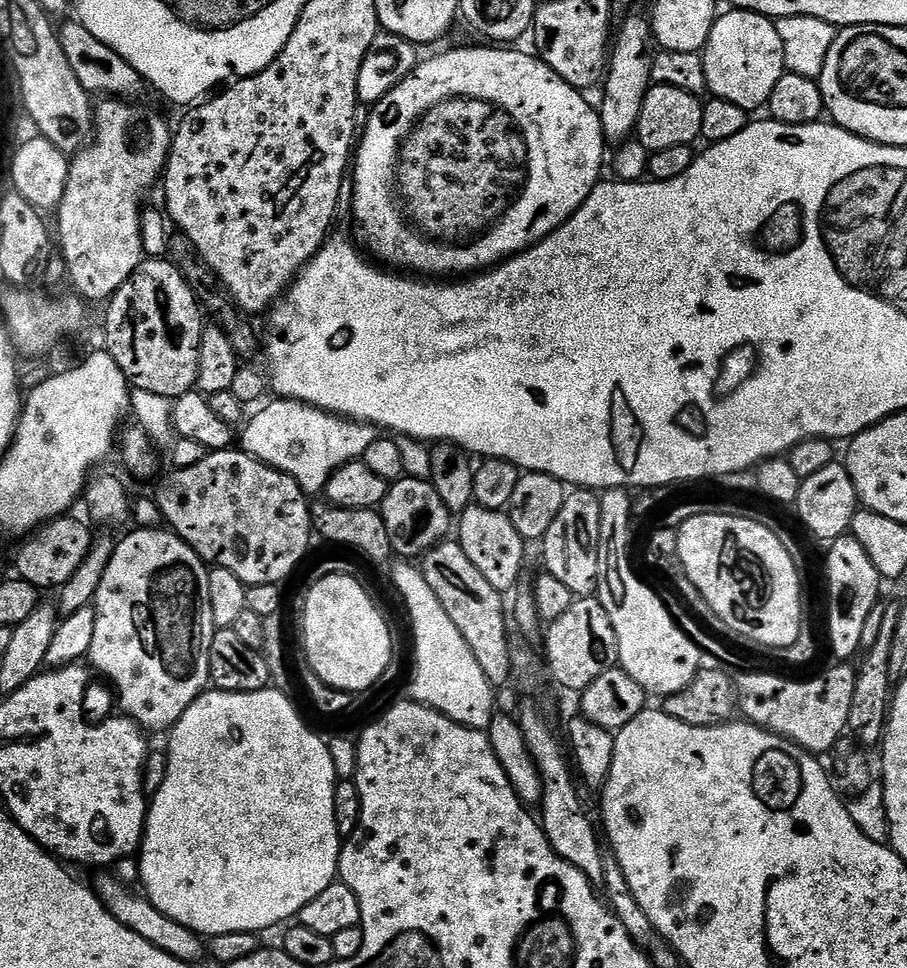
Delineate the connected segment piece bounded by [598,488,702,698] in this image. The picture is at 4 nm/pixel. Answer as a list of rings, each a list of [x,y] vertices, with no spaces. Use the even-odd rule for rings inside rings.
[[[610,488],[607,489],[600,496],[600,541],[598,542],[598,599],[600,605],[606,610],[606,614],[610,618],[610,622],[614,626],[614,634],[616,635],[616,654],[618,657],[619,667],[623,668],[626,674],[630,674],[630,678],[634,678],[634,682],[638,682],[638,686],[644,688],[645,693],[651,694],[652,692],[657,698],[663,698],[674,694],[678,690],[682,690],[690,683],[693,678],[696,677],[696,673],[700,671],[702,667],[702,661],[700,661],[700,648],[683,632],[682,629],[676,625],[676,620],[672,617],[672,612],[670,609],[664,605],[664,600],[655,592],[652,588],[647,588],[642,581],[636,577],[636,572],[632,569],[632,560],[628,557],[628,531],[632,528],[632,523],[634,523],[634,517],[632,514],[632,496],[629,495],[627,491],[623,488]]]

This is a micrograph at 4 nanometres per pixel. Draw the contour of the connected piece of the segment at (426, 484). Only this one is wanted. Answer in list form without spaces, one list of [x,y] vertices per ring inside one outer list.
[[[401,478],[395,481],[378,511],[382,522],[386,522],[386,534],[390,534],[393,553],[400,558],[423,557],[425,552],[429,552],[449,535],[454,524],[453,513],[448,511],[446,502],[438,498],[438,490],[434,490],[434,486],[427,480]]]

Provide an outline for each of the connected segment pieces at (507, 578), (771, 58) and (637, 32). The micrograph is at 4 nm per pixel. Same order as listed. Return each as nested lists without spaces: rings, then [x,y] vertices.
[[[474,502],[465,512],[459,513],[454,532],[457,532],[455,535],[462,550],[466,550],[466,558],[470,558],[470,562],[478,566],[478,571],[486,577],[490,586],[494,586],[494,590],[508,594],[508,591],[511,593],[521,583],[520,563],[524,560],[526,542],[518,534],[518,530],[514,530],[514,522],[510,522],[507,511],[484,508]]]
[[[728,10],[725,16],[724,13],[717,15],[702,55],[708,92],[717,100],[742,106],[749,114],[767,105],[770,94],[774,94],[774,86],[778,86],[786,71],[782,38],[778,38],[775,23],[760,12]]]
[[[647,15],[644,16],[628,16],[620,24],[620,29],[615,29],[614,39],[610,44],[610,55],[606,65],[606,75],[602,81],[602,89],[604,88],[604,97],[598,103],[598,111],[600,113],[600,121],[602,122],[602,130],[604,131],[605,141],[609,145],[619,146],[629,139],[635,133],[636,123],[642,114],[642,102],[646,102],[646,94],[648,89],[652,87],[652,58],[654,55],[654,37],[652,34],[652,26]]]

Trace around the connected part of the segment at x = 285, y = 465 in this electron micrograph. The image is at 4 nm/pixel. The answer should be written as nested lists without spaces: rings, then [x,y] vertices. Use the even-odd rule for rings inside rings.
[[[272,398],[272,401],[261,412],[254,413],[252,421],[250,420],[251,416],[243,425],[244,437],[241,440],[239,437],[239,447],[256,460],[269,464],[274,470],[292,476],[294,482],[298,482],[298,486],[306,494],[323,493],[331,476],[342,466],[361,459],[370,442],[378,436],[375,424],[349,420],[336,415],[335,412],[311,408],[301,400]]]

